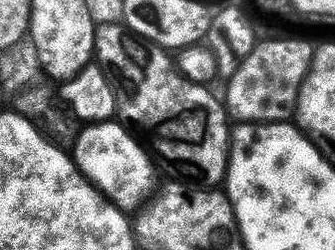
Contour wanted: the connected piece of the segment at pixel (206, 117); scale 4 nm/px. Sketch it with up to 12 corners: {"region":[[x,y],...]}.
{"region":[[95,26],[117,118],[207,188],[226,178],[232,119],[165,50]]}

